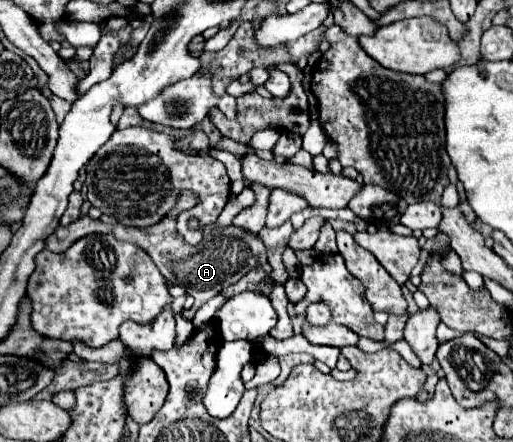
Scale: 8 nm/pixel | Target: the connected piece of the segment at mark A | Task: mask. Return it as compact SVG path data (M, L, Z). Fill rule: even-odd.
M181 191L173 211L161 223L157 223L153 227L145 227L145 229L137 229L137 227L131 229L131 227L125 227L125 225L120 223L113 225L113 223L99 221L99 219L91 219L89 215L83 215L81 219L73 221L71 225L65 225L65 227L59 225L57 231L51 237L47 237L47 249L53 251L53 253L63 253L77 239L81 239L83 235L99 233L113 234L117 239L121 239L121 241L135 241L139 247L143 247L151 255L153 263L159 267L161 275L169 281L169 285L185 287L187 293L197 299L195 305L201 307L205 301L209 301L211 297L219 295L229 285L237 283L251 269L263 265L267 261L267 249L265 249L263 241L259 239L259 235L249 235L247 231L241 231L239 227L233 227L233 225L217 227L215 233L203 237L197 247L185 243L185 239L181 239L181 235L177 233L175 221L177 221L177 215L181 211L191 209L197 203L199 203L197 195L193 195L191 191Z

